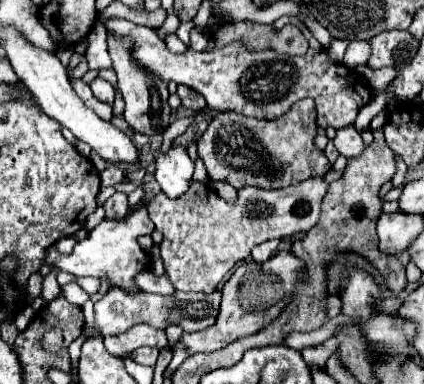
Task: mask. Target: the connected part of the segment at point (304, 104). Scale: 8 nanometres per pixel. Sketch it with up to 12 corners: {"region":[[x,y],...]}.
{"region":[[315,103],[259,121],[219,113],[199,137],[209,177],[283,189],[325,175]]}

